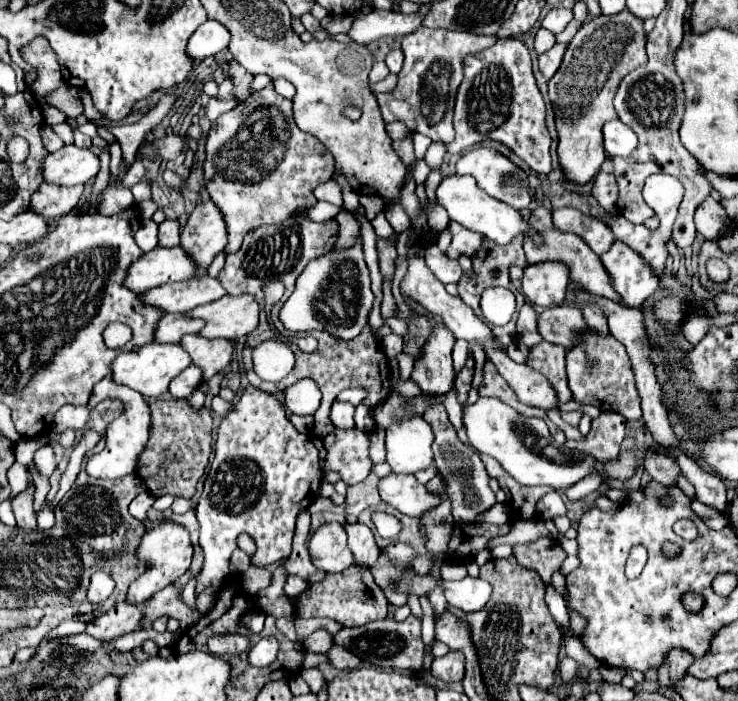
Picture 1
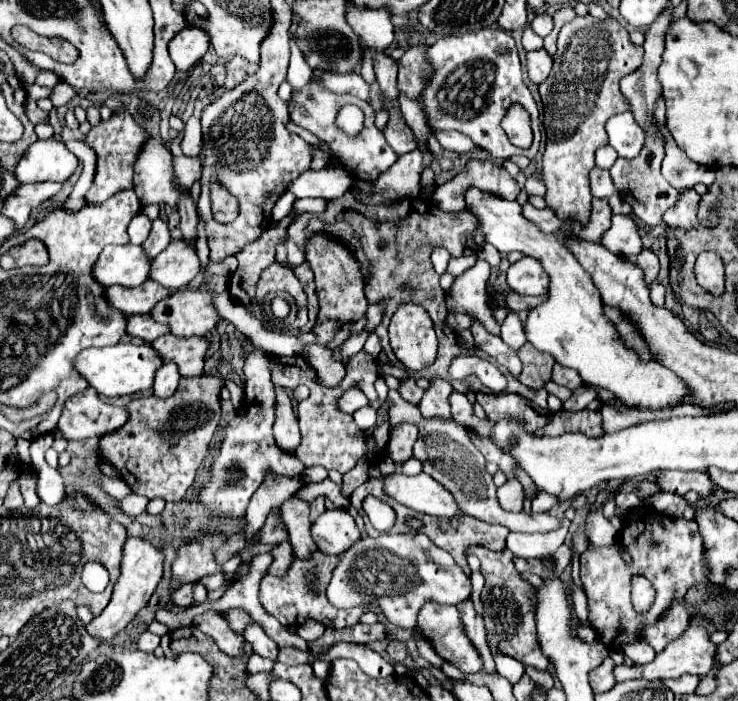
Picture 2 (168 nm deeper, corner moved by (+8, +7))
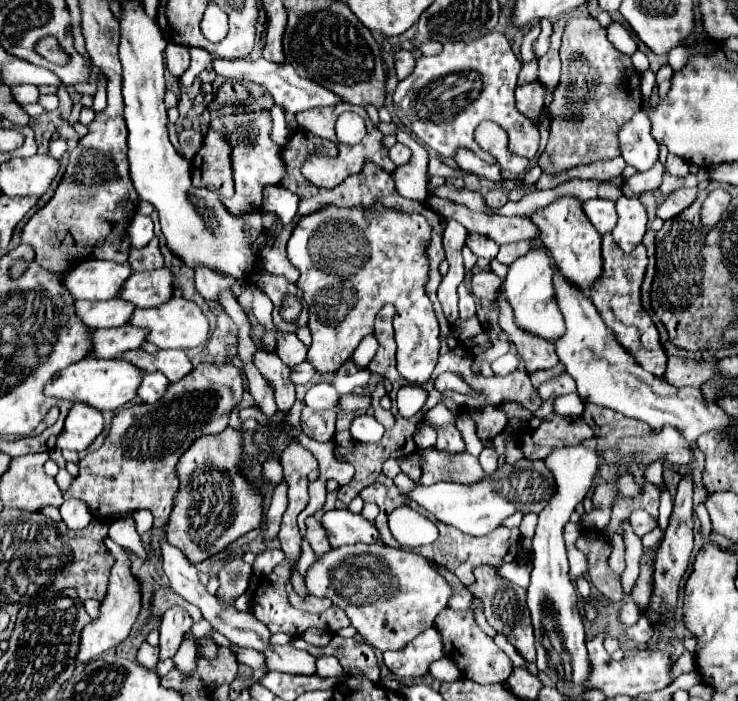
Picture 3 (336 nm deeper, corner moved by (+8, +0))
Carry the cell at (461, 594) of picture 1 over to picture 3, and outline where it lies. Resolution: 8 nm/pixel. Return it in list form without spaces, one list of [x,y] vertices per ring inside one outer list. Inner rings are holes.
[[[384,543],[338,547],[328,551],[326,555],[320,555],[316,563],[308,569],[306,589],[308,593],[318,597],[328,597],[334,605],[338,605],[348,615],[356,631],[364,637],[364,641],[380,651],[388,651],[388,649],[396,651],[404,647],[404,643],[412,641],[420,631],[432,627],[432,619],[444,607],[448,607],[448,601],[452,597],[452,587],[438,573],[438,567],[430,559],[414,551],[388,547]]]

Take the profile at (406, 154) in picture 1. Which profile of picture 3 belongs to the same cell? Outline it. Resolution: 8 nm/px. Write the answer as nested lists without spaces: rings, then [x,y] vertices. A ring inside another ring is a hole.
[[[402,145],[392,147],[392,149],[390,149],[390,159],[392,159],[396,165],[404,165],[404,163],[408,163],[408,159],[410,159],[410,149],[408,149],[408,147],[402,147]]]

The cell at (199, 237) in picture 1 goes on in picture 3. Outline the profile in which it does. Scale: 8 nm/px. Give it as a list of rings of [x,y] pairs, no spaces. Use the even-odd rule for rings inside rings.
[[[160,267],[154,271],[132,273],[128,283],[124,283],[120,299],[136,303],[136,307],[156,307],[172,299],[176,291],[174,275],[170,269]]]

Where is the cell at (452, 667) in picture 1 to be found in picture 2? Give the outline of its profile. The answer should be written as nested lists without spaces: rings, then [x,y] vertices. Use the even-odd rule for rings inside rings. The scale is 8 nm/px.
[[[428,602],[420,610],[418,626],[440,658],[458,666],[466,674],[482,670],[484,662],[480,660],[476,646],[468,640],[456,606]]]

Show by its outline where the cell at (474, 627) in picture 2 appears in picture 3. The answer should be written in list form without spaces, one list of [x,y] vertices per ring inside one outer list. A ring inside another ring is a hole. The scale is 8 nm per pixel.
[[[446,567],[444,569],[440,569],[440,573],[448,579],[448,583],[452,585],[452,589],[454,589],[454,595],[452,595],[452,599],[450,599],[450,603],[448,603],[448,607],[450,609],[458,609],[458,611],[470,611],[470,605],[472,605],[472,593],[456,579],[456,575],[452,575]]]

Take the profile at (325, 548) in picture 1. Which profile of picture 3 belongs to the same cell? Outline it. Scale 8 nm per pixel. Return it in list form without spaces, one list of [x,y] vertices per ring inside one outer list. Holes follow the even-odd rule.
[[[334,509],[324,513],[322,527],[328,535],[330,547],[342,547],[342,545],[356,545],[356,543],[376,543],[378,531],[374,523],[366,521],[358,513],[350,513],[348,509]]]

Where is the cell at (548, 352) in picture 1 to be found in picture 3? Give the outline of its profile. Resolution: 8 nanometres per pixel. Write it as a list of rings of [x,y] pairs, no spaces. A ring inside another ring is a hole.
[[[502,297],[496,303],[496,307],[500,311],[500,325],[510,335],[510,341],[516,345],[518,357],[522,359],[526,373],[532,375],[534,371],[540,371],[540,369],[552,369],[558,363],[552,343],[530,331],[524,331],[520,325],[516,325],[512,307],[506,301],[506,297]]]

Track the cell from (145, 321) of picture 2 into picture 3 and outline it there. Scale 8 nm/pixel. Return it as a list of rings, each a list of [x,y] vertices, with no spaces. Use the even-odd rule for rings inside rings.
[[[124,325],[124,327],[112,327],[112,329],[98,329],[94,339],[92,355],[98,359],[112,359],[120,357],[126,351],[132,351],[136,347],[142,347],[142,343],[148,341],[148,329],[136,327],[136,325]]]

